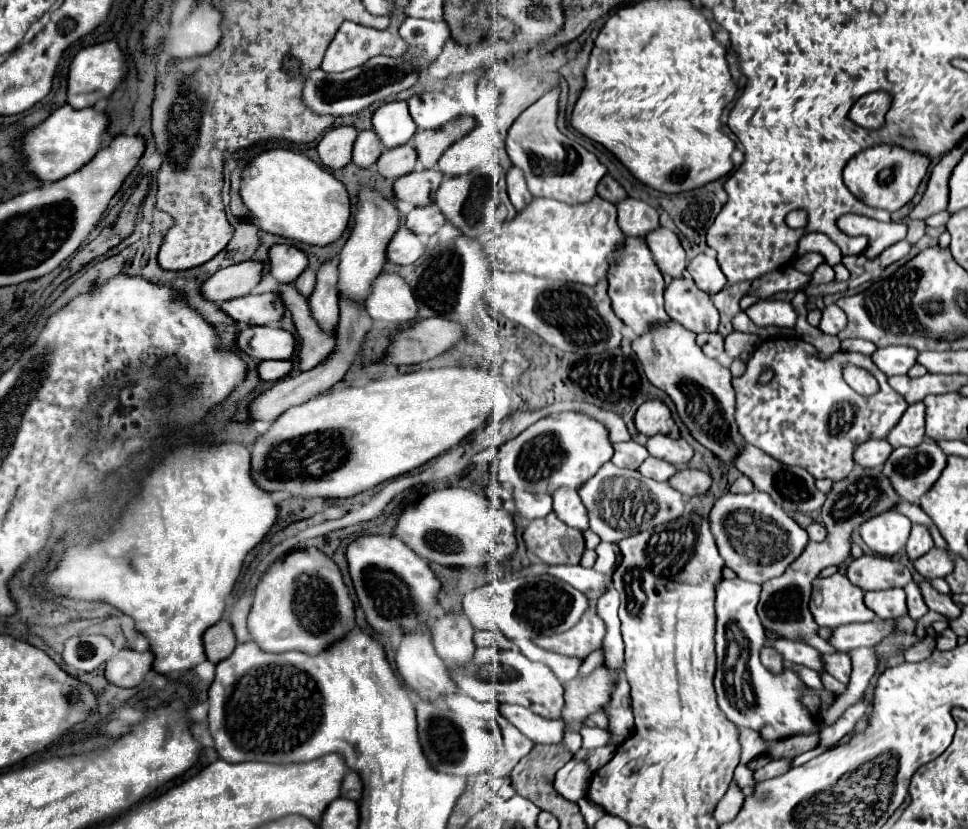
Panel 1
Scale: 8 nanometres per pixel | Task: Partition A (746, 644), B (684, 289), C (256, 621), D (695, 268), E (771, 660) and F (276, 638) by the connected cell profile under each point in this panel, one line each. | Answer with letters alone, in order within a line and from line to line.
A
B
C F
D
E

